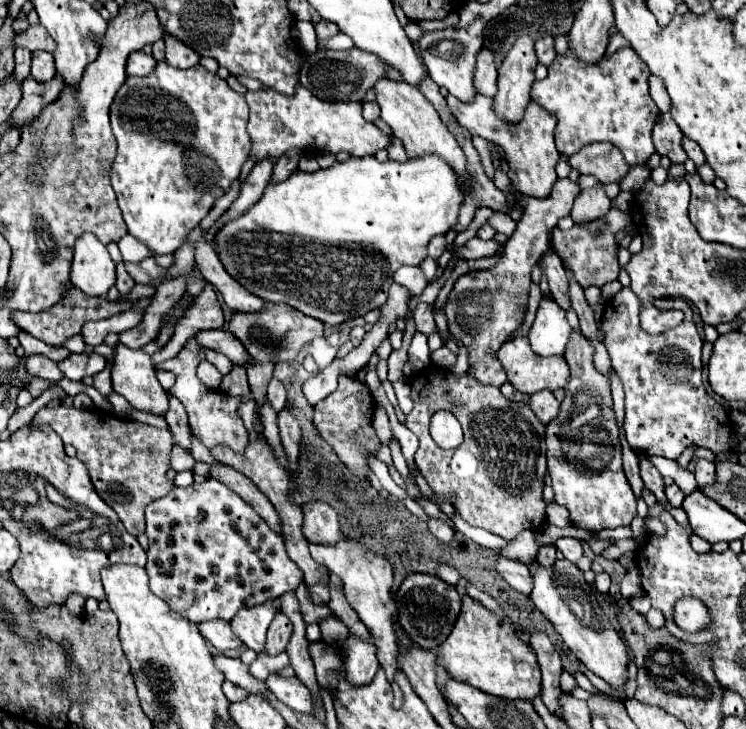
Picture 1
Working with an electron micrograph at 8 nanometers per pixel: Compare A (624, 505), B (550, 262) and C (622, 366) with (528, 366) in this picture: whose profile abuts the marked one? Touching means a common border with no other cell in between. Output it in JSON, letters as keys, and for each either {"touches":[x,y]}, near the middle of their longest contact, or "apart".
{"A":{"touches":[569,370]},"B":"apart","C":"apart"}

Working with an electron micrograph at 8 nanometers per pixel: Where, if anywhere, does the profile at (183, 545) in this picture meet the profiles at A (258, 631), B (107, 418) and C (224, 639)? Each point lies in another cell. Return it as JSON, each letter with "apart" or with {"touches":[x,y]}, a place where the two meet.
{"A":{"touches":[251,607]},"B":{"touches":[148,504]},"C":{"touches":[214,619]}}

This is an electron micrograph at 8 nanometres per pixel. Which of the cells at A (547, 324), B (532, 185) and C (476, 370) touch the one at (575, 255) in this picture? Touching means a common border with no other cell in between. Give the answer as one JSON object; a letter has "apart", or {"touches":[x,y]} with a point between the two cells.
{"A":"apart","B":"apart","C":{"touches":[550,236]}}

